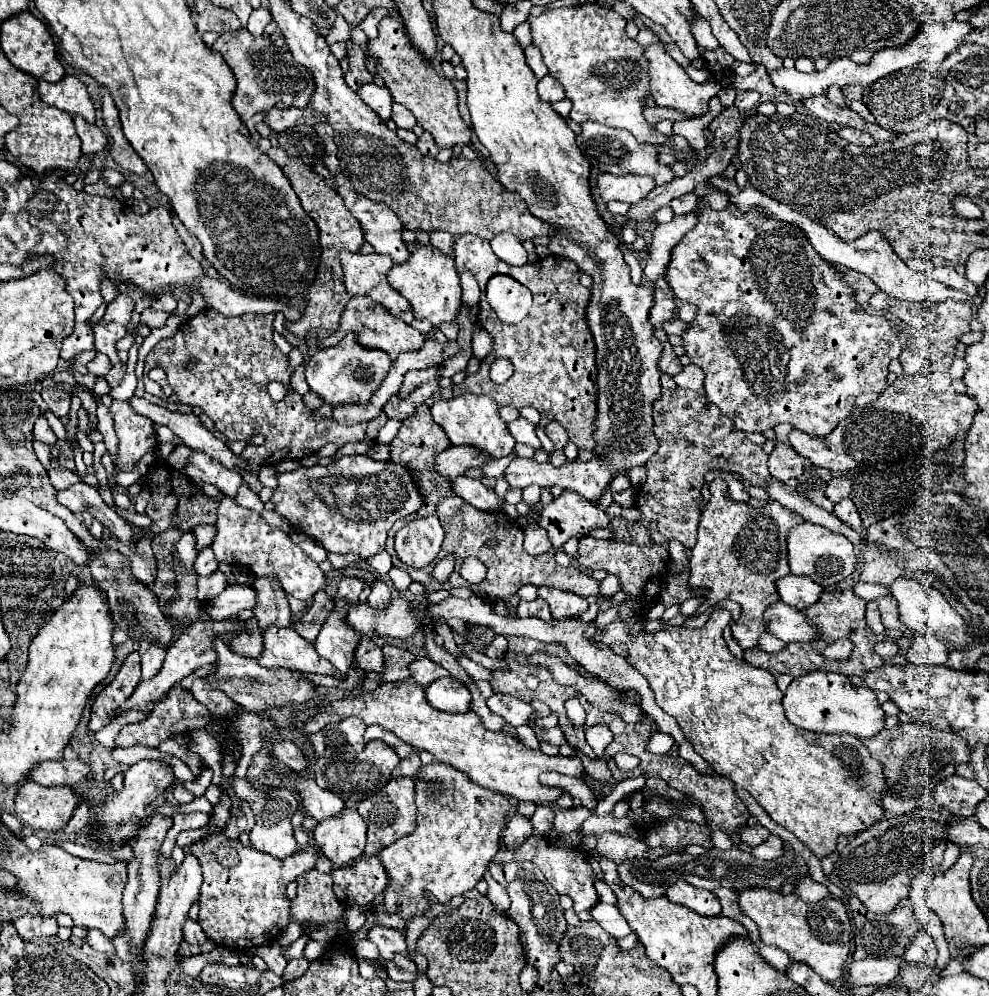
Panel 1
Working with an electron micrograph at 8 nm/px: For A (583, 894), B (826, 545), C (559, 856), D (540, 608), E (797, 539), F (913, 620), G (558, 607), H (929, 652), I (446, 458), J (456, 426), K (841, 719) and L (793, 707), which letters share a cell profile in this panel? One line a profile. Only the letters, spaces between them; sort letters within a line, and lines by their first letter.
A C
B E
D
F
G
H
I
J
K L

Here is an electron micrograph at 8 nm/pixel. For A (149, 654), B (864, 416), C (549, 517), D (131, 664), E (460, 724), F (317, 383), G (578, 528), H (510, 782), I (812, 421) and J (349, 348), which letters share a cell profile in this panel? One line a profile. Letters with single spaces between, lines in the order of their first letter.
A
B
C G
D
E H
F J
I

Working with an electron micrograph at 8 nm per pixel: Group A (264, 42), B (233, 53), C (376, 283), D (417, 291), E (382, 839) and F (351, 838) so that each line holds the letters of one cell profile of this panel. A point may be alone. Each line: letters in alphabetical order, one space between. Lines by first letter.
A B
C
D
E
F

